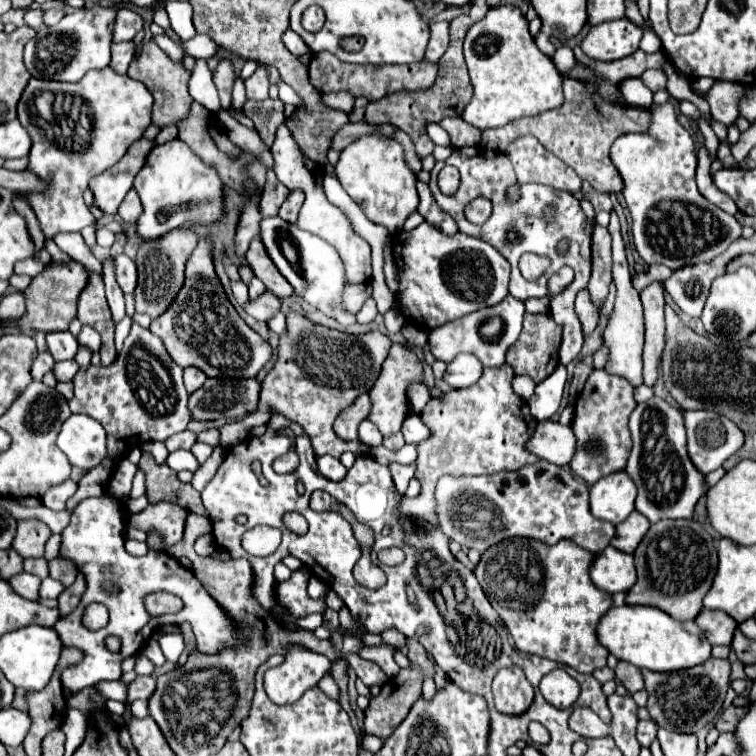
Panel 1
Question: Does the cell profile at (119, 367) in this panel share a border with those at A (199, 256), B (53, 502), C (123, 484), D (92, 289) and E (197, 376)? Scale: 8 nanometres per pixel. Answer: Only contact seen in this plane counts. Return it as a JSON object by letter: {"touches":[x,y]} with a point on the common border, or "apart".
{"A":{"touches":[166,349]},"B":{"touches":[72,496]},"C":{"touches":[114,473]},"D":{"touches":[110,364]},"E":{"touches":[183,383]}}

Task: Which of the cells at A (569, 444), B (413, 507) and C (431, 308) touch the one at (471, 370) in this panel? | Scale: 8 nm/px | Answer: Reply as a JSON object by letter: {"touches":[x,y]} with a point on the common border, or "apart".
{"A":"apart","B":{"touches":[473,383]},"C":"apart"}

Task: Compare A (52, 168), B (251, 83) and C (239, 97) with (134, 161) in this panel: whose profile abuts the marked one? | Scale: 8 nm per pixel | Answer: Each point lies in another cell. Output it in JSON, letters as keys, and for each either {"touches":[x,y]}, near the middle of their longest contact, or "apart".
{"A":{"touches":[116,162]},"B":"apart","C":"apart"}

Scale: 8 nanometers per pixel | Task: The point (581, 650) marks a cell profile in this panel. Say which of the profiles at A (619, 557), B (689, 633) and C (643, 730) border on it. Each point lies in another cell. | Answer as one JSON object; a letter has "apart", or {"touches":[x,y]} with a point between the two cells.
{"A":{"touches":[592,580]},"B":{"touches":[597,635]},"C":"apart"}

